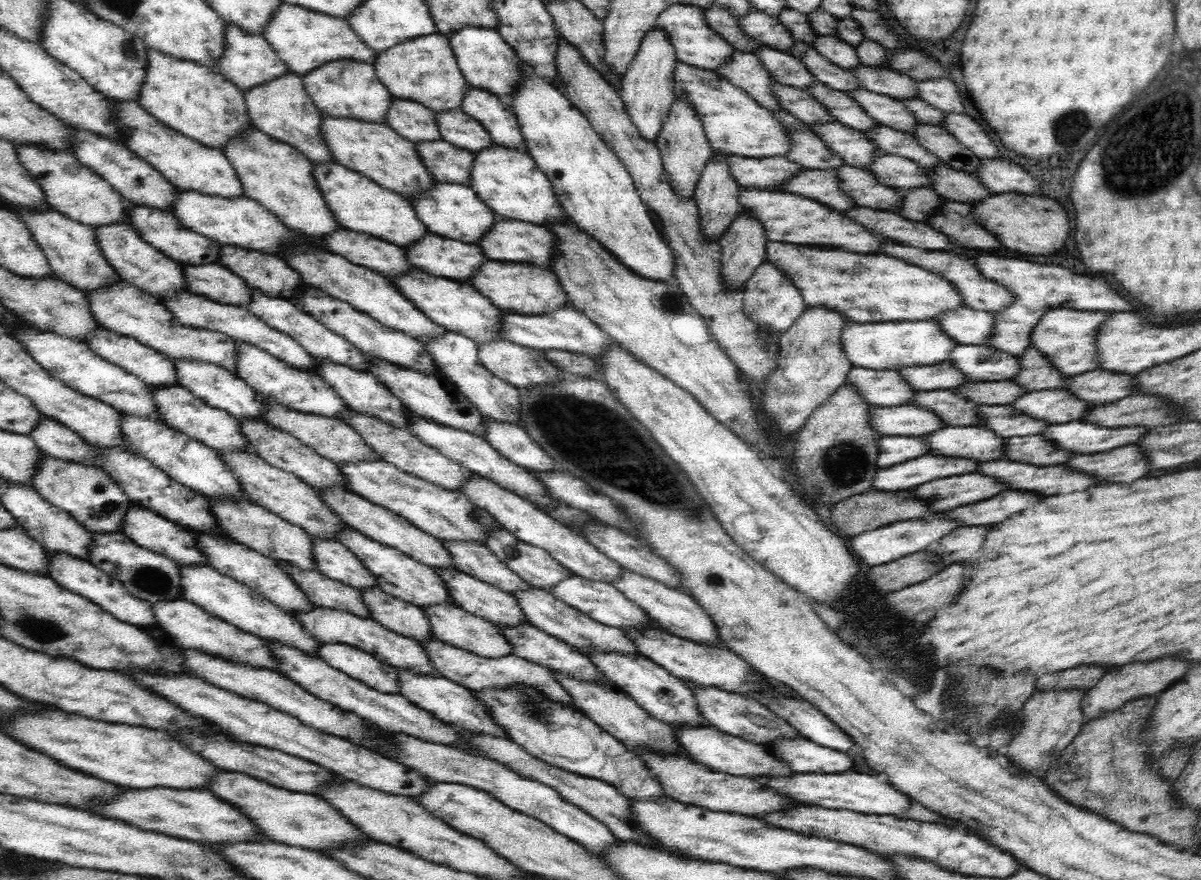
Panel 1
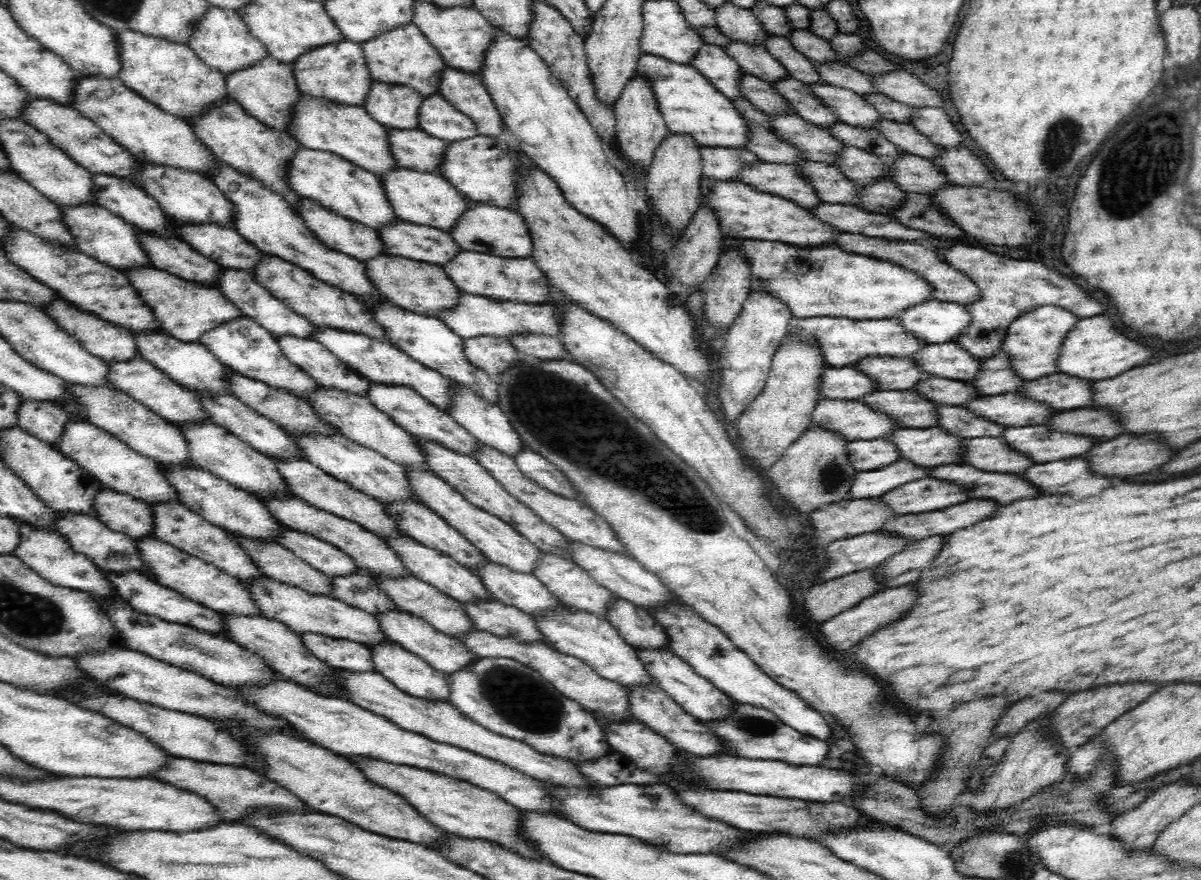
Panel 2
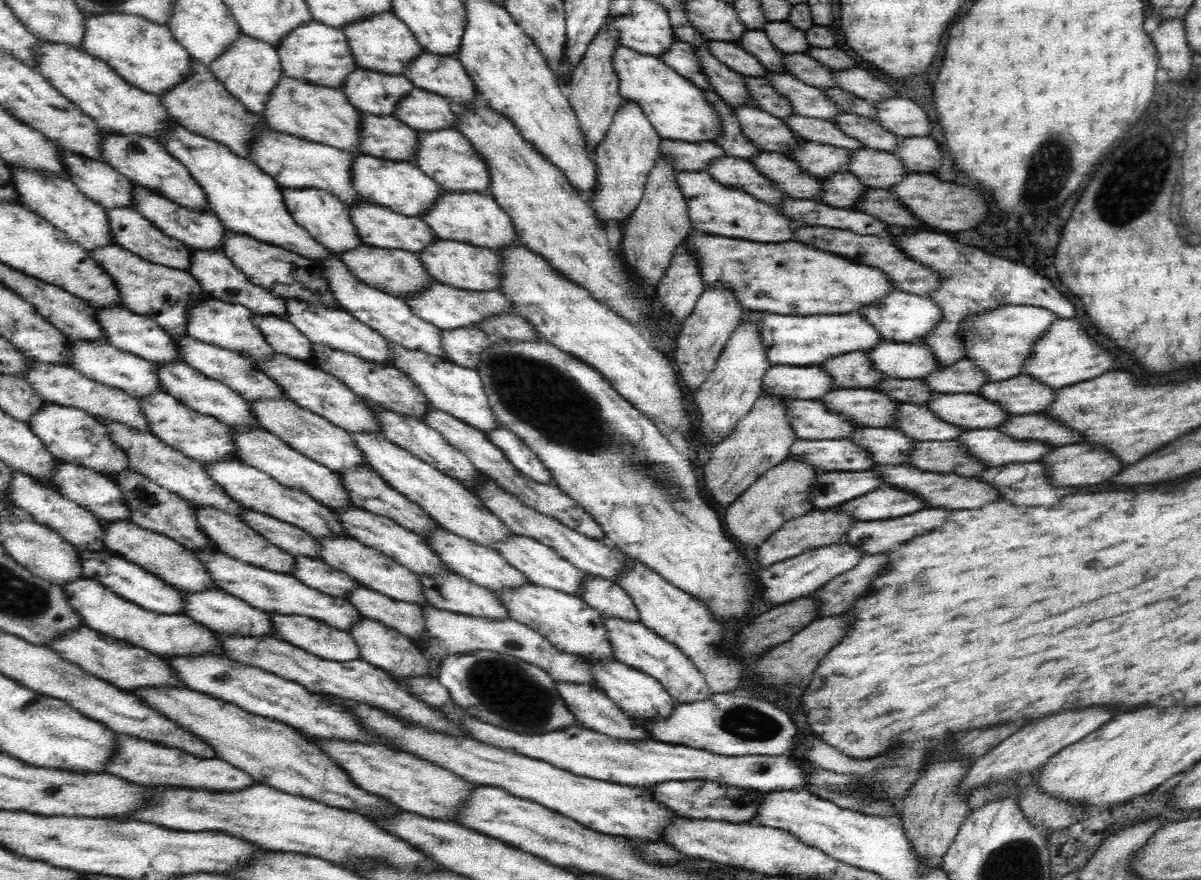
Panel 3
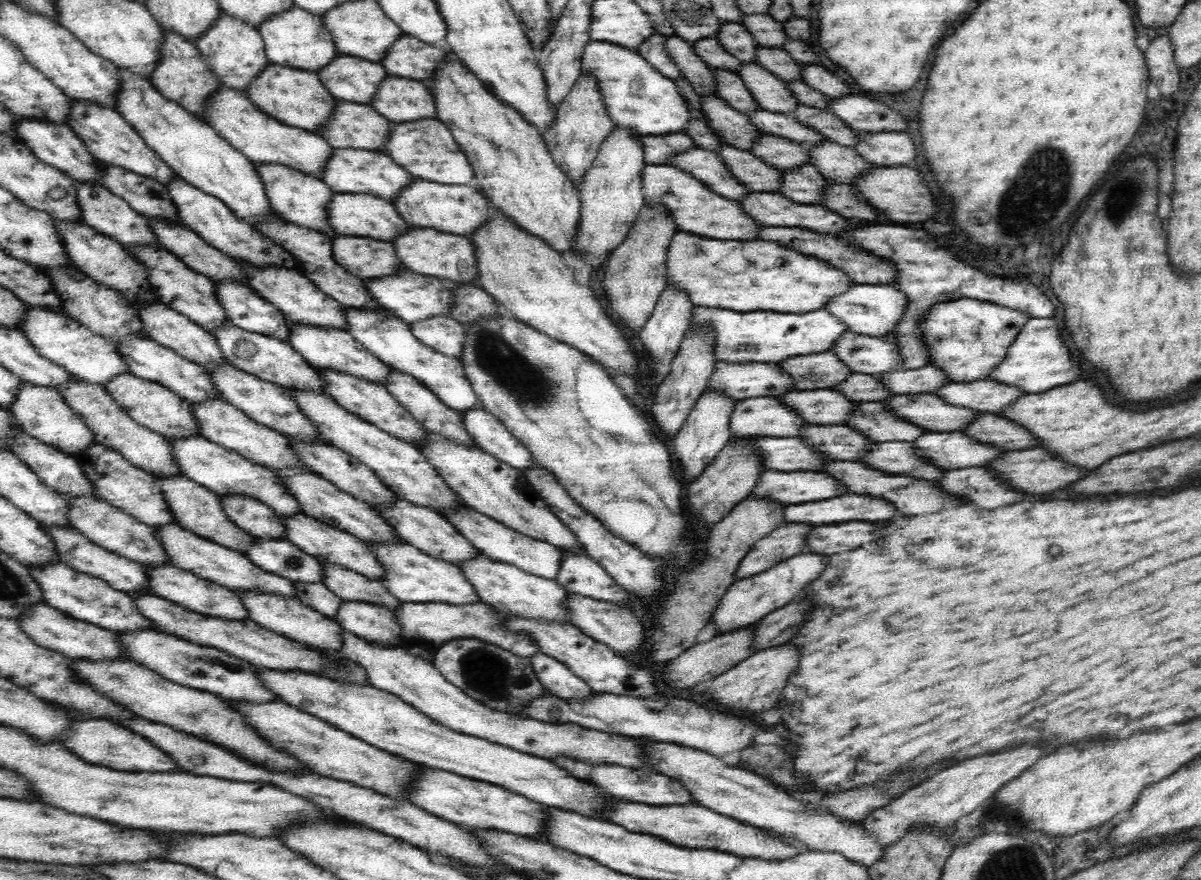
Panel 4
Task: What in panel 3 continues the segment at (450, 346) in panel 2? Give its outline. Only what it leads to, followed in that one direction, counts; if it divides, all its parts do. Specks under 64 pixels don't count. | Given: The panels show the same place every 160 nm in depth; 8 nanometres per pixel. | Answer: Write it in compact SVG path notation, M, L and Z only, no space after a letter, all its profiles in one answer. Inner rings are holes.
M328 252L328 256L318 264L323 271L324 279L330 285L331 295L334 296L335 301L344 311L348 311L354 318L379 332L388 341L393 341L406 349L421 350L430 356L448 360L444 355L441 339L439 338L439 332L442 330L423 319L419 319L407 306L405 299L397 299L363 284L338 259L338 254Z

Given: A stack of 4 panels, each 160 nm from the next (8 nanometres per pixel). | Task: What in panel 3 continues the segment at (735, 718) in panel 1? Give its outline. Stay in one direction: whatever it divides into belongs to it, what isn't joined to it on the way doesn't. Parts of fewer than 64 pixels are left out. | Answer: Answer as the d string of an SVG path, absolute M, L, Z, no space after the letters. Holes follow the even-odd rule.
M603 617L603 623L607 629L607 639L610 640L616 661L628 665L629 668L637 669L639 672L644 672L648 676L653 676L669 693L674 704L707 701L713 696L714 693L708 687L704 676L676 645L663 640L641 623L614 617Z

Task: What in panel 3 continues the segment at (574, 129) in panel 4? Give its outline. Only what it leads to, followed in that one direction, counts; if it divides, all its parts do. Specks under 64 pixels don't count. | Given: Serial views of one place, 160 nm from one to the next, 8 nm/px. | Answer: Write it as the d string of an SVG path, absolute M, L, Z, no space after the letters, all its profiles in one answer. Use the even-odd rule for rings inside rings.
M606 21L604 22L590 42L585 54L582 55L582 60L575 66L571 80L565 87L565 95L578 117L579 128L586 141L588 156L593 157L595 157L594 150L604 140L614 114L623 103L623 99L619 95L619 78L615 74L611 60L615 49L622 47L619 43L619 32L611 30Z

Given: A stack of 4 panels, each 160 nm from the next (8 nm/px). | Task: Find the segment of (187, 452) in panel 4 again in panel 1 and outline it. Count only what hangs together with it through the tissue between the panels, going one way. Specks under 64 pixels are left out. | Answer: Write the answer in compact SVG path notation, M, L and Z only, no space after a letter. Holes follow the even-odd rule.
M350 527L339 530L335 534L335 539L362 560L365 567L375 576L379 587L386 594L412 603L420 609L428 605L442 605L443 602L454 604L447 591L447 586L432 567L406 556L406 553L400 552L397 548L390 548L385 544L380 544L378 541L370 540L370 537L362 535L361 532Z

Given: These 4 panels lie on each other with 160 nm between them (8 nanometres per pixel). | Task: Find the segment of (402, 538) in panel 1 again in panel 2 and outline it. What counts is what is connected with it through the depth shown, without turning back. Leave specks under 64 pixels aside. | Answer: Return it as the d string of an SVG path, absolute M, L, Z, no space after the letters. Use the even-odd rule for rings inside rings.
M292 457L289 461L273 458L273 462L275 463L275 468L279 470L279 474L283 476L283 482L287 484L294 496L305 500L306 503L314 505L314 507L329 512L334 516L342 517L344 520L354 521L376 536L388 538L394 537L395 533L401 533L401 536L406 536L405 532L383 510L382 502L352 488L352 486L341 480L336 480L336 478L330 476L330 473L314 466L310 461Z

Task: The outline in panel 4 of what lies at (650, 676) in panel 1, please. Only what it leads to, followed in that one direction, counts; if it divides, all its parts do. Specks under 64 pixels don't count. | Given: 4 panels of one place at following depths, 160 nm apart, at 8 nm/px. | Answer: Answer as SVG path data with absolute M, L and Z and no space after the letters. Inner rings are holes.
M480 552L469 561L457 562L456 565L481 597L481 602L490 605L501 616L524 617L528 620L540 618L542 621L571 624L571 620L567 618L567 608L563 606L567 590L557 581L534 576L514 565L492 560Z

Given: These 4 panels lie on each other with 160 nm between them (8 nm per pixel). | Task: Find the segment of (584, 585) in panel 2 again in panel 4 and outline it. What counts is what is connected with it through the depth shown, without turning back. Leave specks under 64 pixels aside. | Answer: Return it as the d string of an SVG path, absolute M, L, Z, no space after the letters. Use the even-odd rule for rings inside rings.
M458 504L450 509L441 511L441 514L454 525L456 531L465 536L476 547L480 553L495 561L502 561L504 564L511 564L527 573L533 573L548 580L557 580L560 557L563 551L554 545L543 540L536 540L534 537L526 536L525 533L516 532L514 529L506 528L506 525L476 512L473 508L465 508L465 505Z

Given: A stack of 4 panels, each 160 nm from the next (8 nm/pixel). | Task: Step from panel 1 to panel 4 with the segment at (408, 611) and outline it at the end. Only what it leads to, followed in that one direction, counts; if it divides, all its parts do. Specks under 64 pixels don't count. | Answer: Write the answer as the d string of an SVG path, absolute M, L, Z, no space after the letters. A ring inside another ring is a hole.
M255 538L243 552L256 567L302 583L323 582L322 559L306 554L294 543L269 538Z

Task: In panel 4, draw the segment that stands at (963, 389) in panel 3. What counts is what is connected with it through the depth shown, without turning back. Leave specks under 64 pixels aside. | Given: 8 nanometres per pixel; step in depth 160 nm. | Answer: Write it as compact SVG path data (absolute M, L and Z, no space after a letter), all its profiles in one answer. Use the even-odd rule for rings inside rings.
M929 363L920 368L898 369L876 377L896 395L934 393L952 383L942 370Z

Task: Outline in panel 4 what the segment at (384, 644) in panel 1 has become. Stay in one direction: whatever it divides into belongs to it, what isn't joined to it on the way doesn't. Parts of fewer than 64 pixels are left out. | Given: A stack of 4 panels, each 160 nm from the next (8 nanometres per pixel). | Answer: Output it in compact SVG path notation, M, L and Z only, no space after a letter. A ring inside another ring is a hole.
M178 523L154 526L153 530L162 543L163 550L170 557L170 564L175 567L193 572L197 577L214 581L214 584L238 593L242 593L243 590L253 590L255 593L281 594L283 597L299 598L295 594L294 581L263 571L260 567L256 567L244 553L188 532Z

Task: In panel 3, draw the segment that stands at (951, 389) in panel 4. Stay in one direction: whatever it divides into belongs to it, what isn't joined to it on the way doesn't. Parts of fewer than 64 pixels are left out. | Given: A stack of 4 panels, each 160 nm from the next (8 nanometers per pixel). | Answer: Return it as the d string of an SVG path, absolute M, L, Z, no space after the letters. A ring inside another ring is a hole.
M1021 374L985 384L980 396L997 402L1013 416L1038 413L1055 399L1058 388L1050 388L1033 376Z

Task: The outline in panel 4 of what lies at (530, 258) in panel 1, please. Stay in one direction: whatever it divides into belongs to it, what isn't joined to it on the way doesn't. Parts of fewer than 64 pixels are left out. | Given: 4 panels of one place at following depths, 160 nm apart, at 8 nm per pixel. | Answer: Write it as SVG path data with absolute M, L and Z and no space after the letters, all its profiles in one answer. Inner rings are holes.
M421 179L412 181L406 189L400 190L392 203L398 215L413 228L432 228L468 238L488 220L492 210L487 198L472 186L436 184Z

